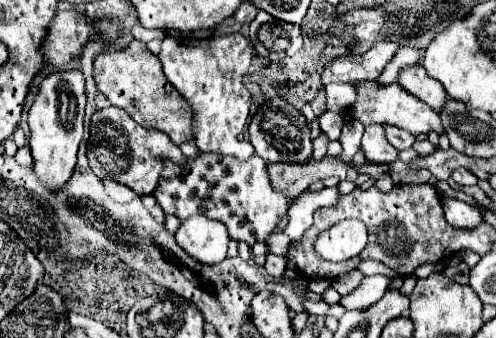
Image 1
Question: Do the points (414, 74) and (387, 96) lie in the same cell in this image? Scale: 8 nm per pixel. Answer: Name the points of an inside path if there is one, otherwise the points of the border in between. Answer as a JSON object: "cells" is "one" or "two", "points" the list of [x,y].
{"cells":"two","points":[[397,82],[405,91],[408,91],[408,94],[421,99],[421,101],[424,101],[429,107],[438,112]]}

